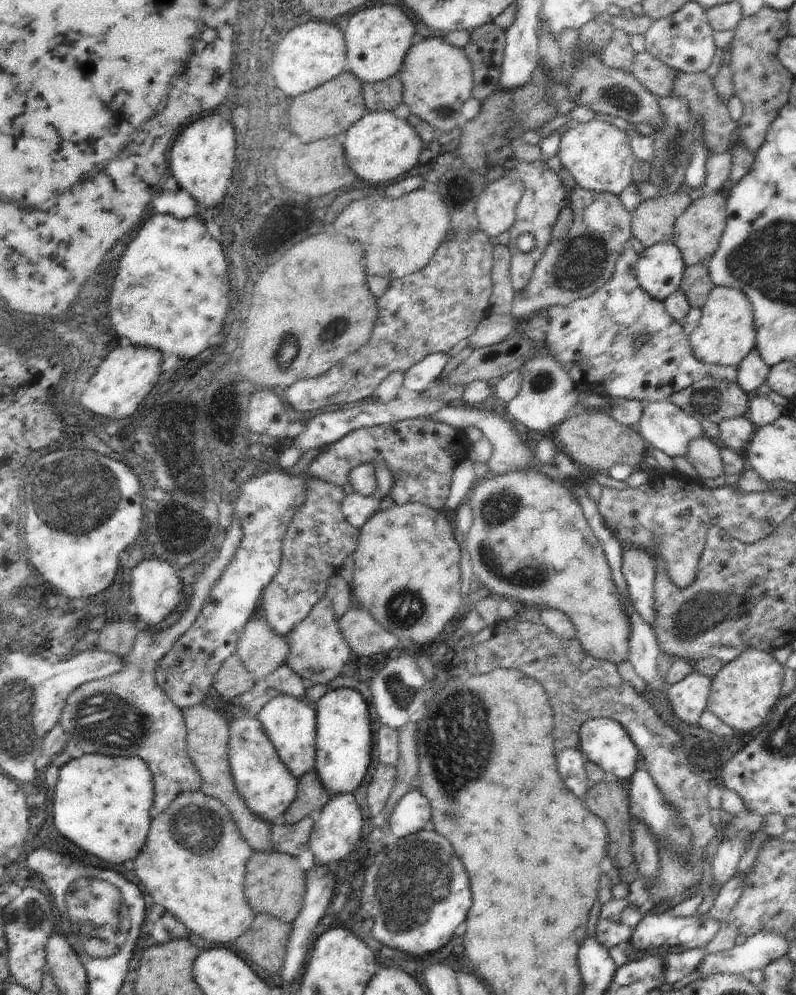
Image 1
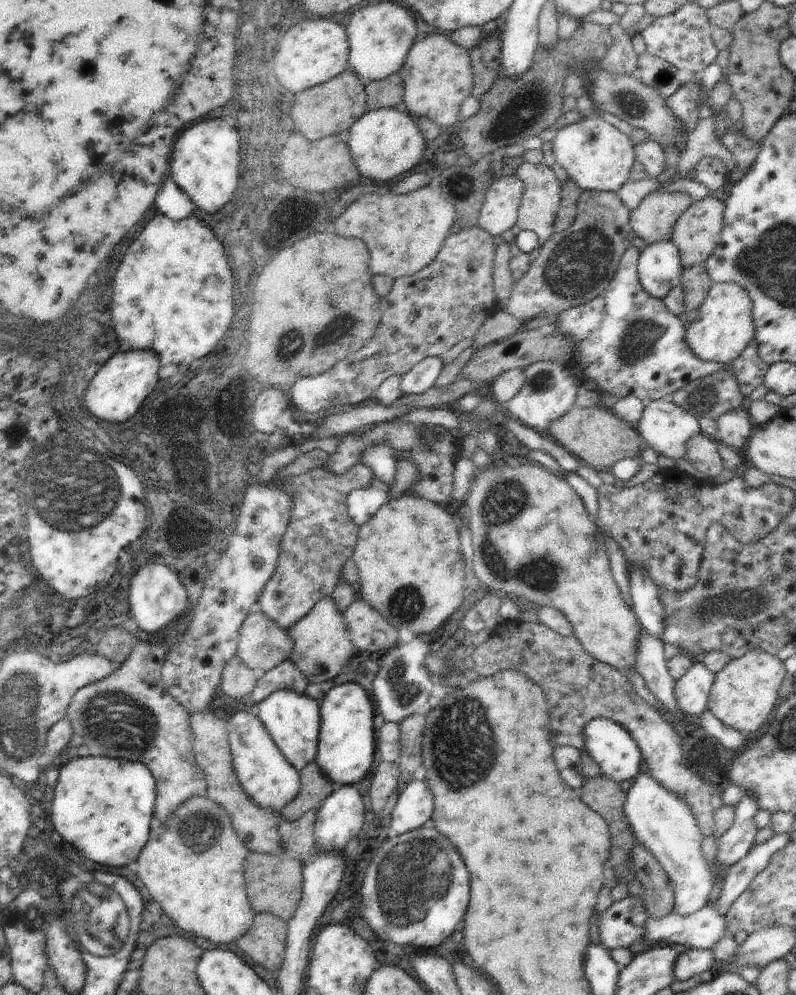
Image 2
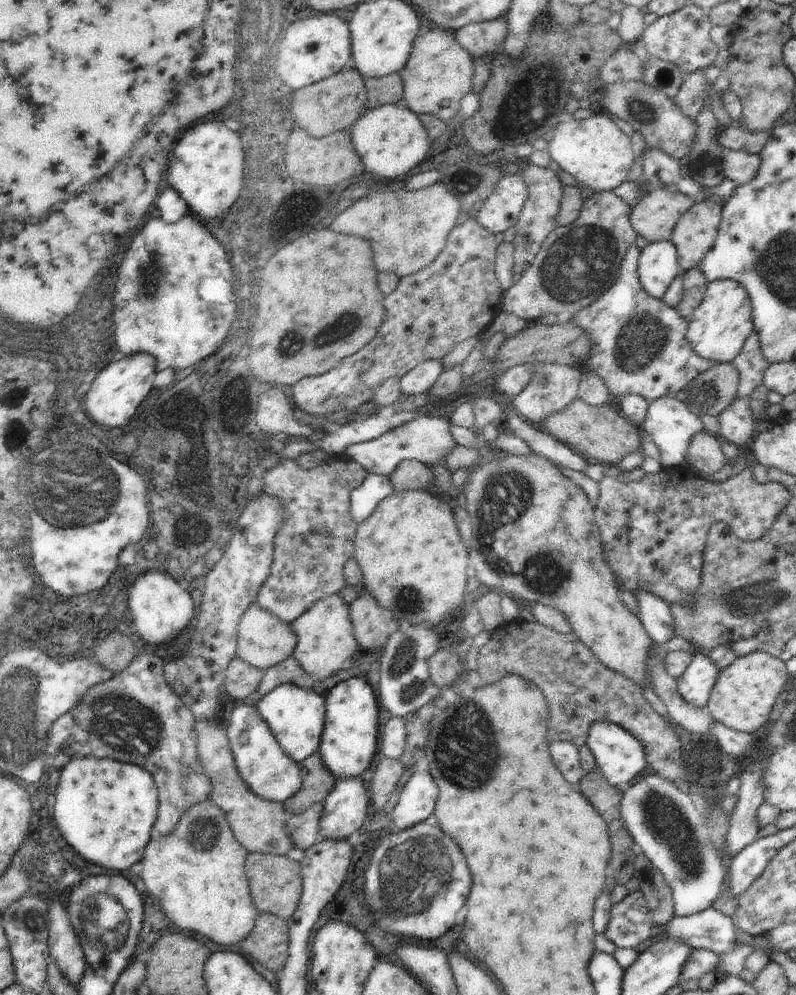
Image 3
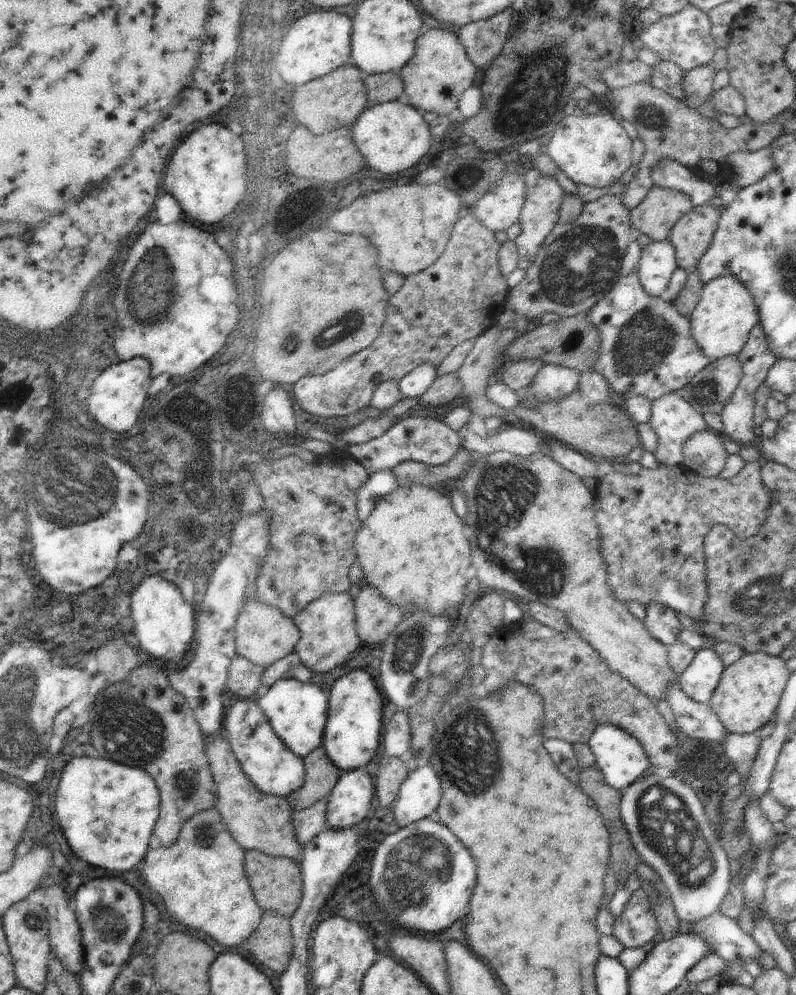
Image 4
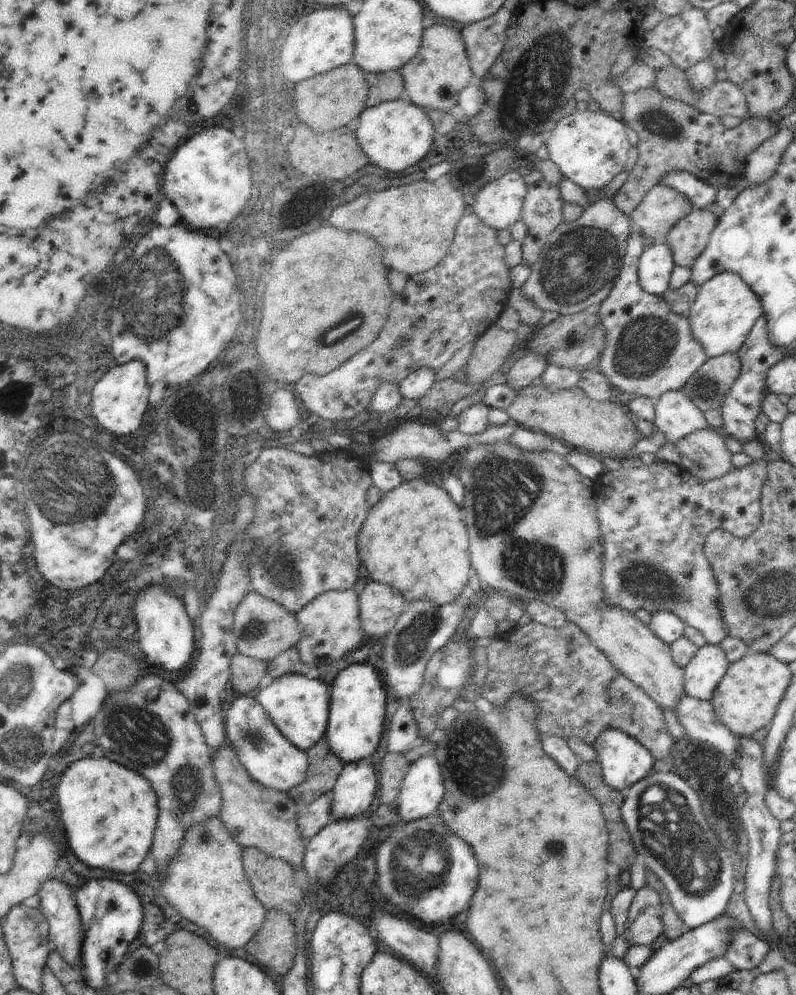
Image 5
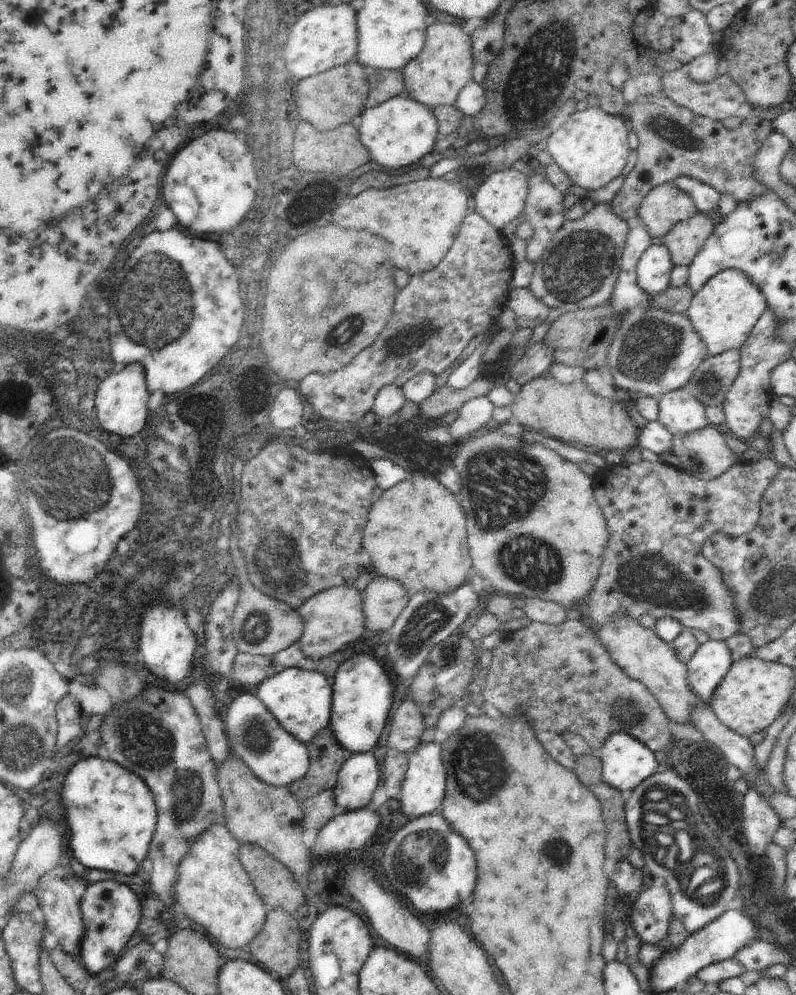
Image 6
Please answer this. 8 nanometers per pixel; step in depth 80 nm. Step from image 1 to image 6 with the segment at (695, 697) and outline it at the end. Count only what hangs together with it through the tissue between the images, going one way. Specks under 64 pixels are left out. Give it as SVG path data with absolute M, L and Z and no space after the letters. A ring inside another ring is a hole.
M709 638L696 649L692 660L687 664L689 685L705 702L710 701L733 663L728 647L725 641Z

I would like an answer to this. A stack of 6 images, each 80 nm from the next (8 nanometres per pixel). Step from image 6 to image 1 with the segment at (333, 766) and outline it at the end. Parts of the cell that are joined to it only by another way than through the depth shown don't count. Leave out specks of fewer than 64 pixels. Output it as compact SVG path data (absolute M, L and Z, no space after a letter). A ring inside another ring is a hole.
M316 769L309 770L297 779L297 795L283 814L283 824L295 825L313 812L321 811L331 797Z

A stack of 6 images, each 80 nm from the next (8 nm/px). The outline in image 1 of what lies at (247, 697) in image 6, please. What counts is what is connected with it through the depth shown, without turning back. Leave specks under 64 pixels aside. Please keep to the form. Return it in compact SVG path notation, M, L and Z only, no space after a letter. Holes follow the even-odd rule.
M245 716L231 722L227 749L233 781L242 800L256 818L274 825L296 798L297 778L278 756L259 719Z

